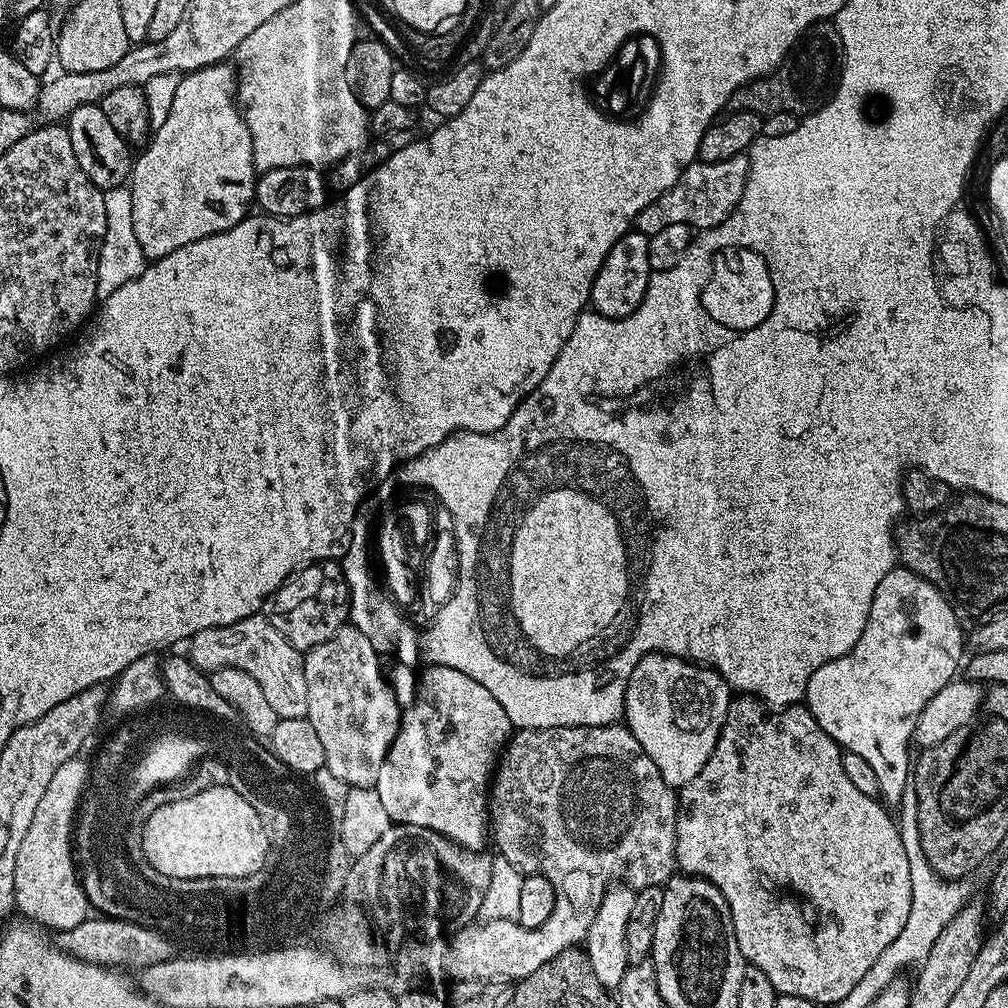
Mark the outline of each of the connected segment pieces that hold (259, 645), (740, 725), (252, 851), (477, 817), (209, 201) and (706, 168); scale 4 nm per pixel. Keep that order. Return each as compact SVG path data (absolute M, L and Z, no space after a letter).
M257 614L246 618L244 632L238 630L222 630L222 626L214 626L206 630L198 630L192 639L187 641L186 655L200 672L206 674L208 660L224 660L228 654L234 654L234 648L244 650L244 670L258 682L262 694L270 701L274 714L281 720L286 718L305 718L308 714L308 699L306 695L306 674L304 673L304 658L301 649L290 646L278 630L268 621L267 615Z
M740 694L728 707L714 754L710 754L706 766L702 766L700 773L678 792L682 811L676 822L677 869L690 876L700 876L722 890L722 898L726 898L730 906L738 950L742 950L747 963L758 966L758 970L770 978L776 993L782 996L798 994L798 998L806 998L818 1006L839 1006L842 998L846 998L846 994L850 994L850 990L866 975L866 970L874 966L882 950L902 934L902 926L906 926L906 918L910 918L910 862L906 858L906 846L902 846L900 825L877 797L862 794L862 790L854 787L842 766L843 757L840 745L826 734L826 730L822 730L822 726L818 726L814 714L810 714L807 707L790 704L779 710L770 710L763 700Z
M228 784L214 786L202 790L200 794L191 795L190 798L159 807L154 814L150 814L143 830L145 858L155 871L166 874L169 881L176 878L220 878L227 881L255 877L259 868L261 871L265 867L268 859L266 831L262 828L257 811L242 798L242 794L236 793Z
M432 664L428 669L419 673L419 684L417 694L412 705L403 709L400 717L400 729L382 762L382 770L378 770L378 778L374 785L378 797L382 800L383 809L389 815L392 824L409 824L410 826L426 826L446 838L450 838L455 844L461 844L471 852L481 851L485 846L484 839L487 841L490 836L490 817L488 815L488 801L490 799L490 785L492 777L499 764L505 744L508 743L513 735L514 729L512 720L506 718L506 710L500 704L496 696L490 694L486 686L482 686L480 680L473 678L471 672L458 670L451 664Z
M228 62L211 64L181 75L178 90L174 90L174 98L170 102L170 114L166 114L166 122L154 129L146 146L139 149L140 157L138 154L133 159L130 189L134 231L138 245L149 261L174 254L174 250L190 246L190 242L198 242L198 238L210 238L238 226L238 222L249 215L251 208L248 207L253 207L258 173L250 130L234 95L237 83L237 73Z
M747 155L726 158L722 162L706 162L705 160L697 159L690 166L686 166L686 170L678 178L678 182L674 182L674 186L670 190L666 190L666 194L662 194L662 198L650 202L650 206L646 206L646 210L642 210L636 216L634 221L635 231L650 237L658 234L658 230L663 230L665 226L688 224L693 230L703 230L718 226L736 209L738 202L743 198L747 177Z

